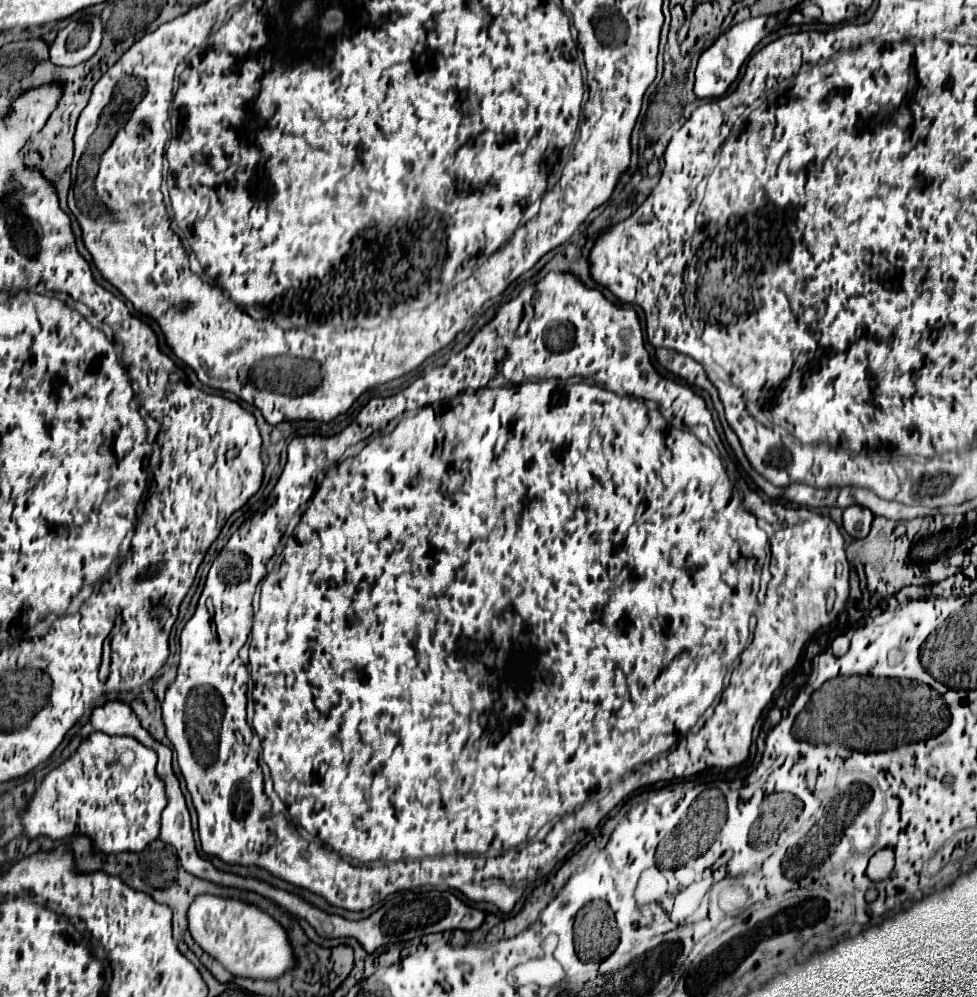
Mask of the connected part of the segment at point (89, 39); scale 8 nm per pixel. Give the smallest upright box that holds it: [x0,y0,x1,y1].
[49,15,103,67]

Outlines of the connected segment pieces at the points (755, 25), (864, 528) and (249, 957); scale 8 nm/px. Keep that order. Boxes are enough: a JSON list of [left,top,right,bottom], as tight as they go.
[[695,17,767,99],[843,505,873,539],[189,893,297,981]]

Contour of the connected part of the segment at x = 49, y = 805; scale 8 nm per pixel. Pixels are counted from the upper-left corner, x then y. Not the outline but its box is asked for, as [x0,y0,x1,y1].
[23,731,165,853]

